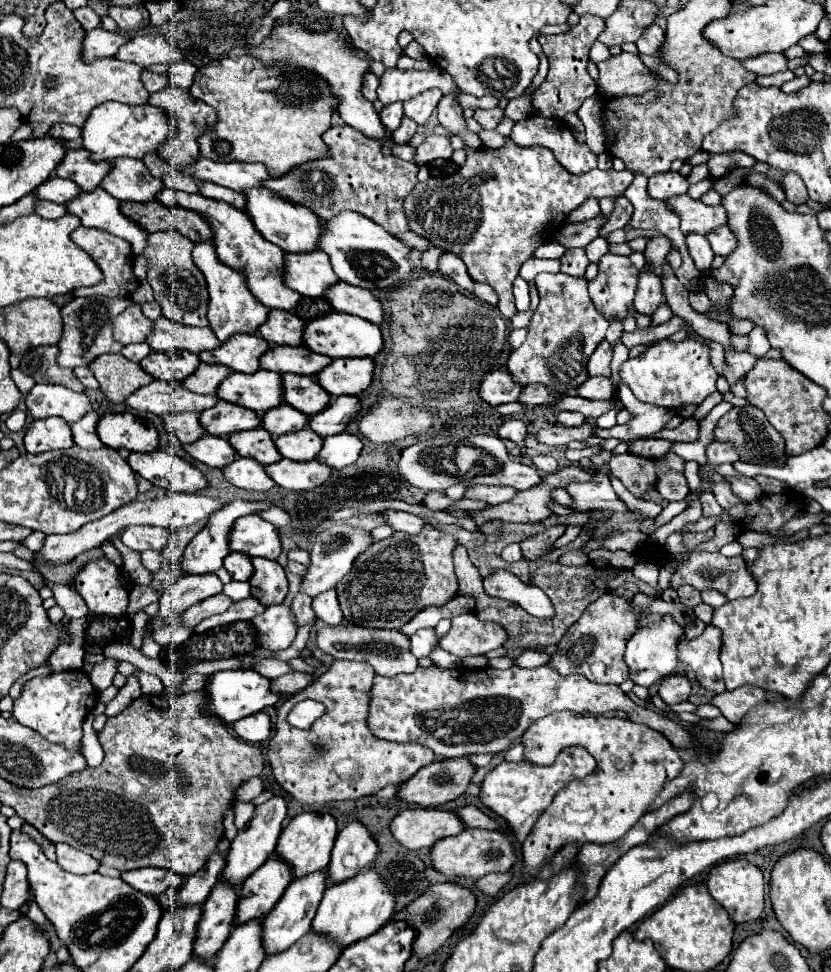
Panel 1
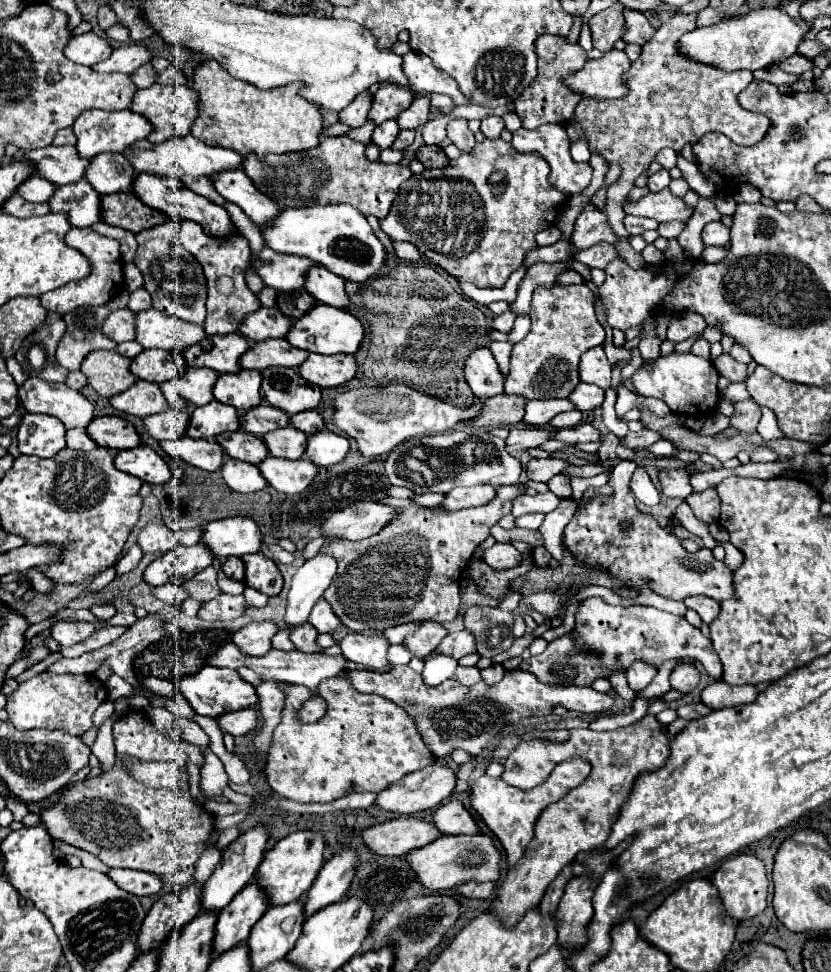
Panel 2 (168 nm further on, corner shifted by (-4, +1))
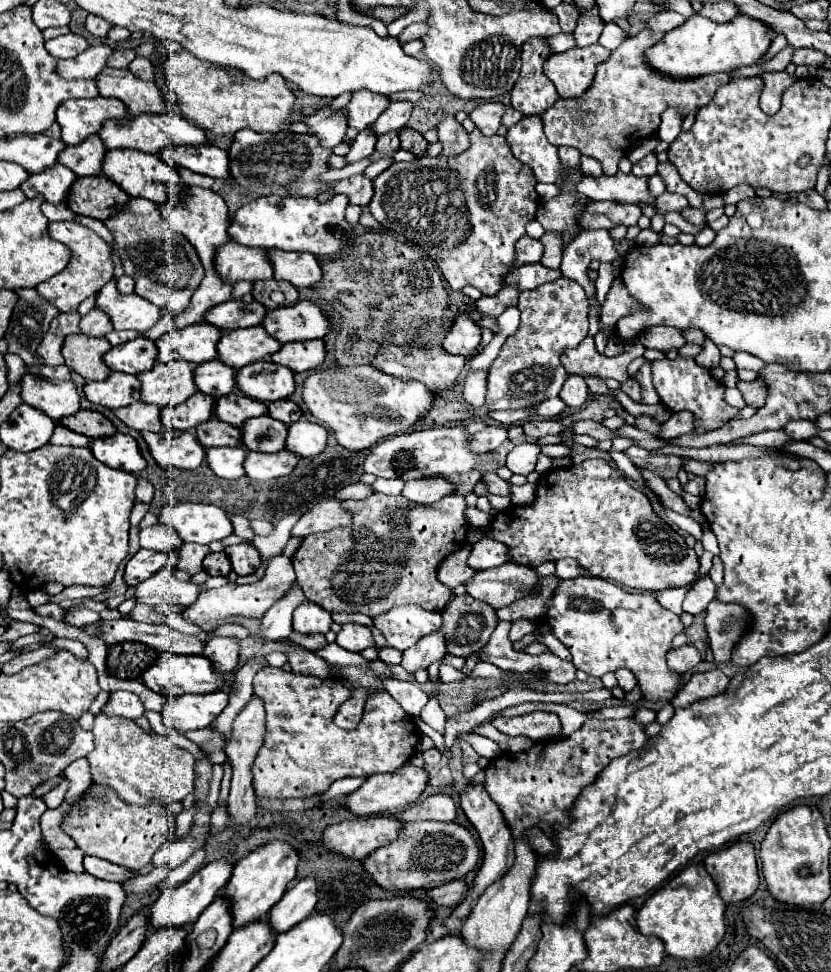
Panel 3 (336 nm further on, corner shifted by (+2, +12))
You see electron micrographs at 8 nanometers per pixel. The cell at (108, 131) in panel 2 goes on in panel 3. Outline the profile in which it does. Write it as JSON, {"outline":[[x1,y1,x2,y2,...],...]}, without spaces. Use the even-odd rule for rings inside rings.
{"outline":[[98,96,92,100,66,100,64,104,60,104,60,108,56,112,56,122,62,126,62,140,68,146,76,146,76,144,84,142,88,136,98,134,106,120,124,120,126,112,128,112,128,108,116,98]]}

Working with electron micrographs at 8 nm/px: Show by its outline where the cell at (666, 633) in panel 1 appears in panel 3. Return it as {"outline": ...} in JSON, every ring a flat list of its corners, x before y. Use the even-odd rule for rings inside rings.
{"outline":[[620,668,618,672,616,672,616,678,618,678,618,686,620,688,624,688,626,692,630,692,638,682,636,682,636,676,634,676,634,672,632,670,628,670,628,668]]}

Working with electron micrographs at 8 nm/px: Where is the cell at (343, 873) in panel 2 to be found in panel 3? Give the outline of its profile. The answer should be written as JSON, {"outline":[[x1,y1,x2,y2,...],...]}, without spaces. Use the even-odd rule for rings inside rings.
{"outline":[[314,876,298,880,286,896,270,910,268,920,276,932,286,932,306,916,312,914,314,906,318,904,318,880]]}

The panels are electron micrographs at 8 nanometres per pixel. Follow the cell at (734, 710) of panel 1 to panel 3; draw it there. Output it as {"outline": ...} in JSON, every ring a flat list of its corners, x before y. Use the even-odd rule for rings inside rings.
{"outline":[[722,670,692,674,690,682,684,686,684,690,680,690,676,694,672,704,674,704,674,708,682,708,682,706,688,706,696,700,710,698,714,694,722,694,722,692,726,692,728,684,730,684,730,678]]}

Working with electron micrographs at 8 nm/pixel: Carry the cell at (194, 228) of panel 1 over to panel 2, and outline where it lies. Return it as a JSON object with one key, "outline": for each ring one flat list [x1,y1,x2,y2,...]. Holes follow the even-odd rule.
{"outline":[[116,193,116,195,104,195,100,197,100,203,104,207,104,223,128,229,132,233,138,233,142,229,154,227,156,223,164,223,170,217,146,207,134,193]]}

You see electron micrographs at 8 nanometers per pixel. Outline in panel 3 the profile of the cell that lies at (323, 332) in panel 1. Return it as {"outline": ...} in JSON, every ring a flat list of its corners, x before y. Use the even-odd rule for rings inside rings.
{"outline":[[310,300,296,302,294,306,268,310,262,326,270,336,284,344,296,340,324,338,332,330,330,316,316,302]]}

